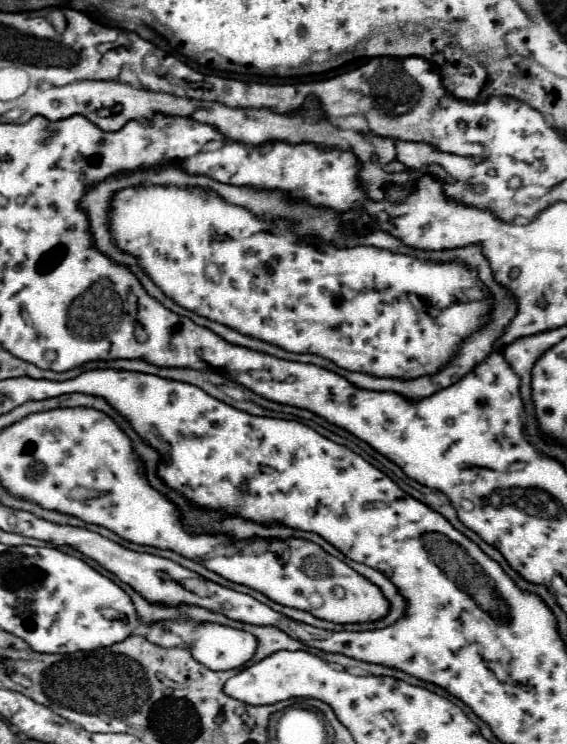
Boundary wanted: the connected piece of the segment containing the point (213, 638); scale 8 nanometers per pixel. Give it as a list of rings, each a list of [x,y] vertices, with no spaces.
[[[162,621],[162,623],[154,623],[154,625],[148,627],[146,639],[150,643],[154,643],[154,645],[160,645],[160,647],[180,647],[184,643],[190,643],[192,657],[198,663],[204,663],[206,667],[210,667],[212,671],[240,667],[246,661],[250,661],[252,655],[254,655],[254,651],[256,651],[256,639],[254,639],[254,635],[250,635],[246,631],[230,629],[230,627],[224,627],[224,625],[216,625],[216,623]]]

